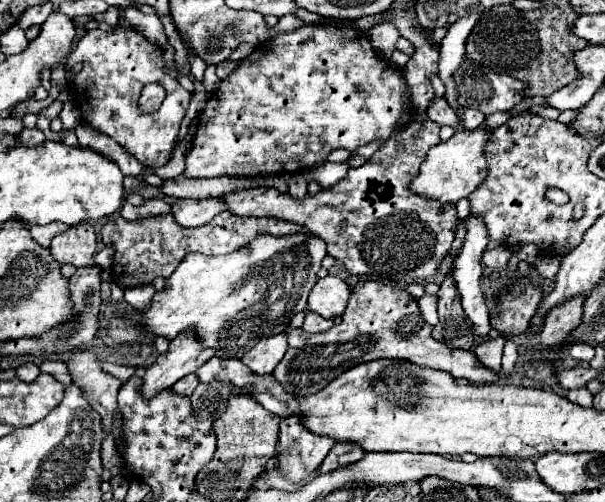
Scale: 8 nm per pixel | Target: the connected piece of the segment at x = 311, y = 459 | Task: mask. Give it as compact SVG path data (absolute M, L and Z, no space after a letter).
M299 415L285 417L281 419L277 443L279 469L289 481L299 483L321 465L333 445L333 439L327 439L325 435L311 435L311 431L299 425Z

